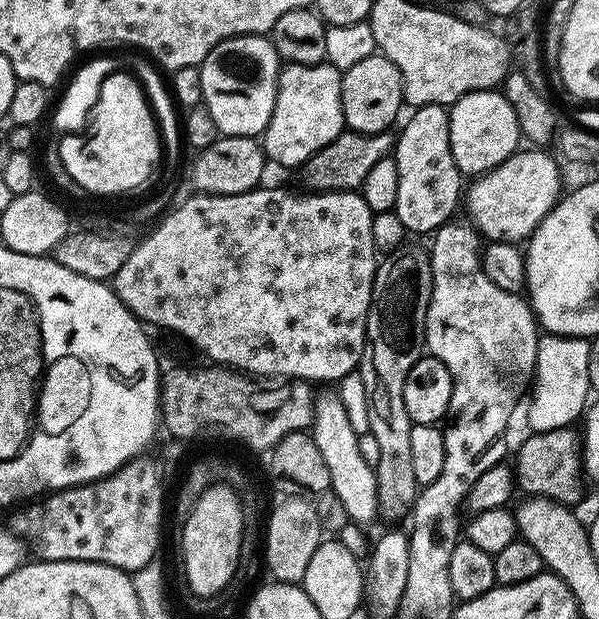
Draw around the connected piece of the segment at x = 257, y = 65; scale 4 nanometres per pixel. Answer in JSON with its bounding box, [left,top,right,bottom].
[198,33,280,138]

